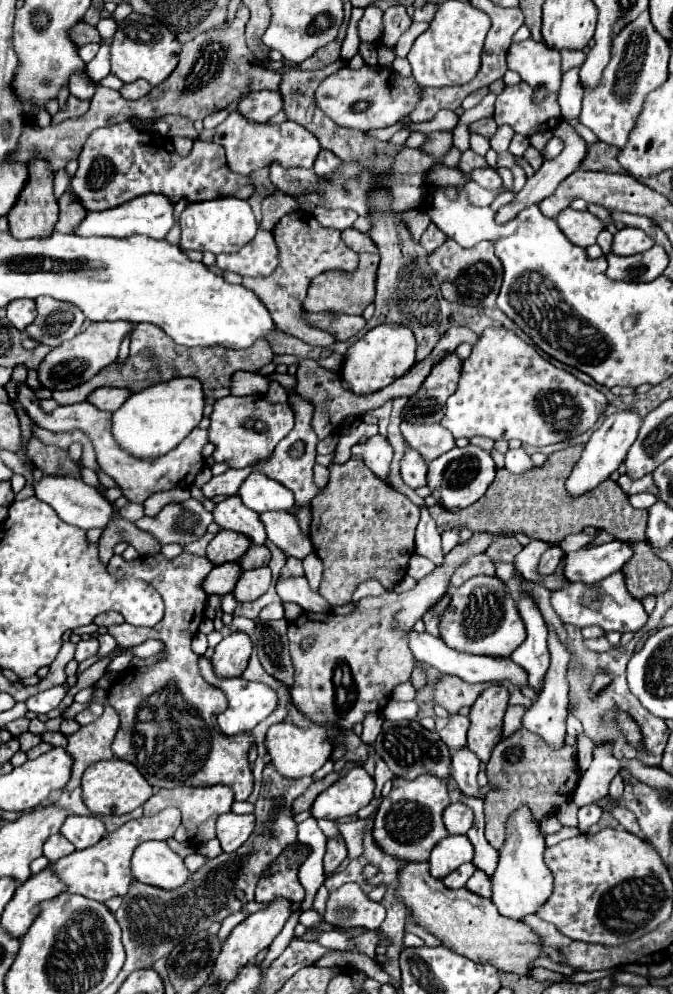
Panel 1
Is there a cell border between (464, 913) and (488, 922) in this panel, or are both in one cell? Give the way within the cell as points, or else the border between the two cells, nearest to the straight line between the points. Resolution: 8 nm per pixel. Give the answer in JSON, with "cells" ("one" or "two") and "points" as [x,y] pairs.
{"cells":"one","points":[[476,916]]}

